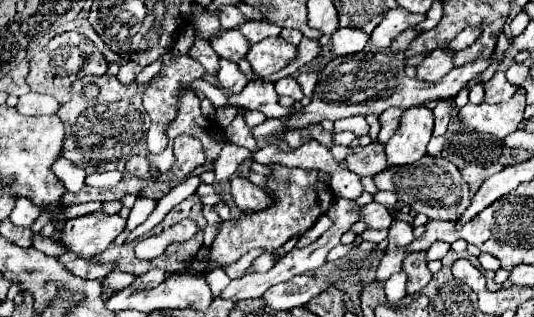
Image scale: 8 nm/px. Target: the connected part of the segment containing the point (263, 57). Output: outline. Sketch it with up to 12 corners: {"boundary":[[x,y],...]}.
{"boundary":[[282,37],[250,47],[246,59],[258,77],[288,65],[296,47]]}

